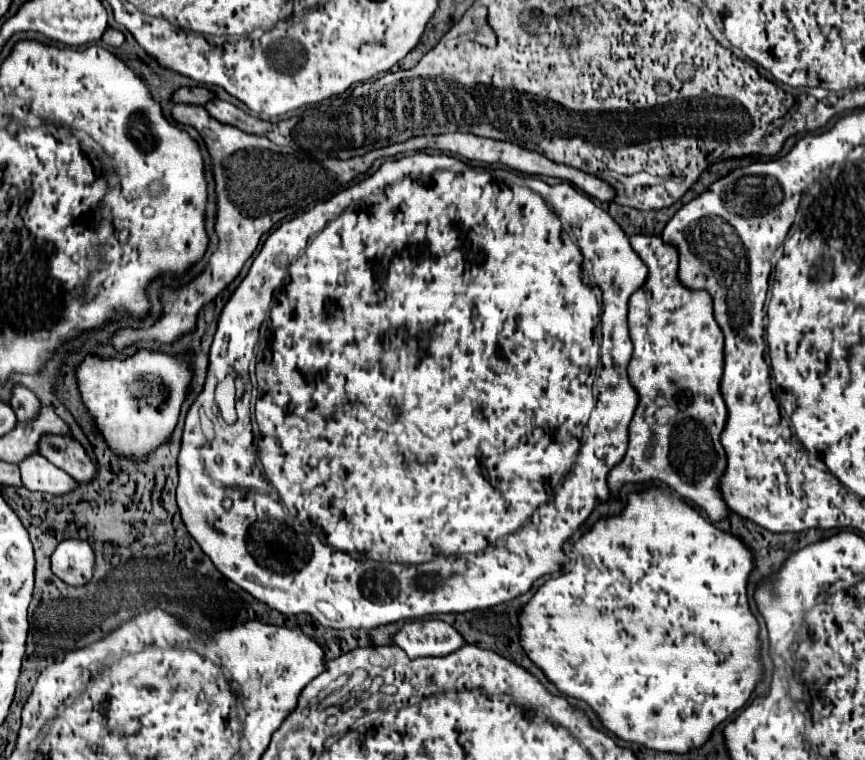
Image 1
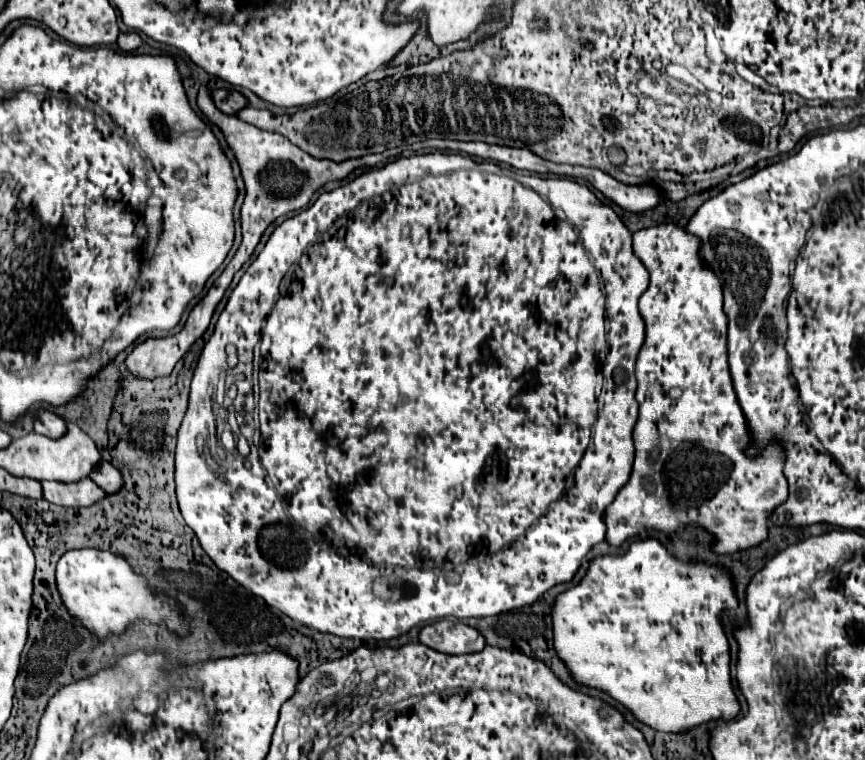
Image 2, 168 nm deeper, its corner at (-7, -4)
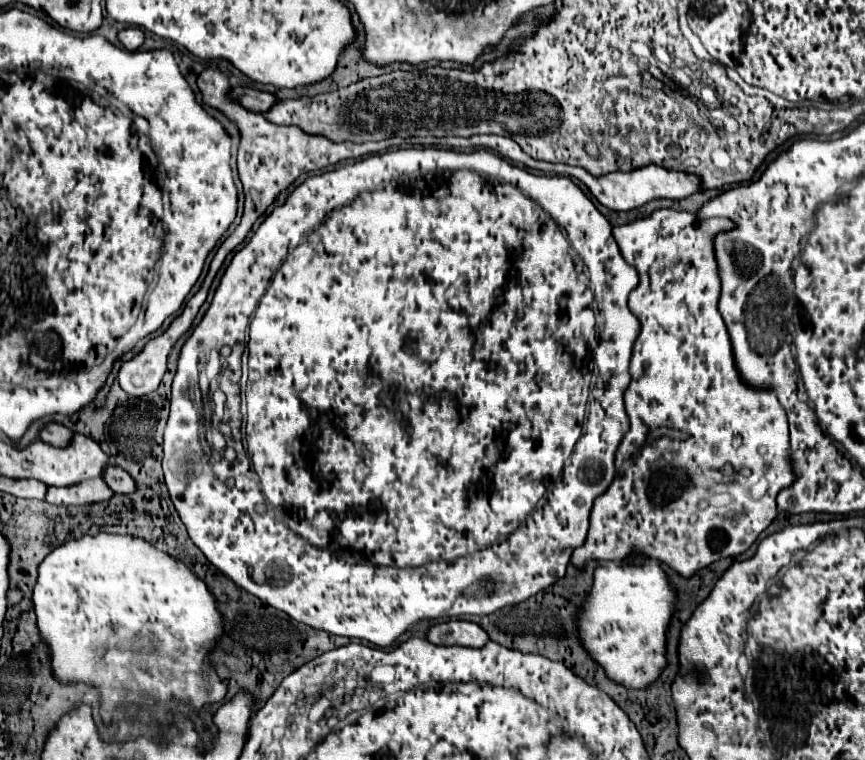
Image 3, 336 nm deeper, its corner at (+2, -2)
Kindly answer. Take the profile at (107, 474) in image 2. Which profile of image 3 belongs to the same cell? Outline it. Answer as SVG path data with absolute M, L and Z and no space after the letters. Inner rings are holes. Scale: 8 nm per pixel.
M109 466L103 474L103 480L111 486L113 492L119 492L119 494L133 494L137 490L137 484L133 482L133 478L119 466Z

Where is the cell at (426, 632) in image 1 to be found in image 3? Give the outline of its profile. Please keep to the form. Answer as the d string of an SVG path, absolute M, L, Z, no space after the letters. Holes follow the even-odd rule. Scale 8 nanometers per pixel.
M447 620L447 622L431 626L427 632L427 640L441 646L461 644L461 646L471 646L471 648L483 648L489 642L489 636L475 622Z

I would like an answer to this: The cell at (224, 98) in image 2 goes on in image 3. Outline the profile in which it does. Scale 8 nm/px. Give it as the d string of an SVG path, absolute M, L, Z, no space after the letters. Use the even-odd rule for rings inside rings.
M233 88L231 92L233 98L237 98L247 110L253 110L253 112L267 112L271 110L271 106L277 102L277 96L269 94L269 92L261 92L261 90L255 90L255 88Z

